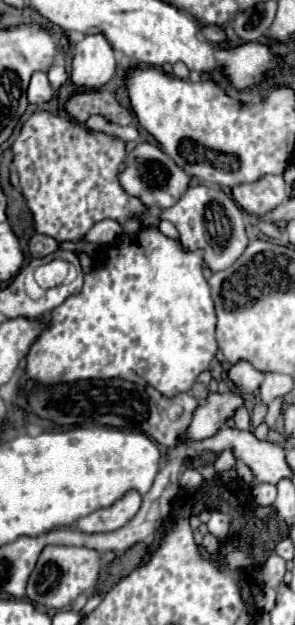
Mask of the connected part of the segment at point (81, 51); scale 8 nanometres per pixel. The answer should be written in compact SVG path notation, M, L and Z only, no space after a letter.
M85 36L75 46L71 82L77 88L99 90L103 88L111 76L115 74L115 54L111 44L101 36Z

